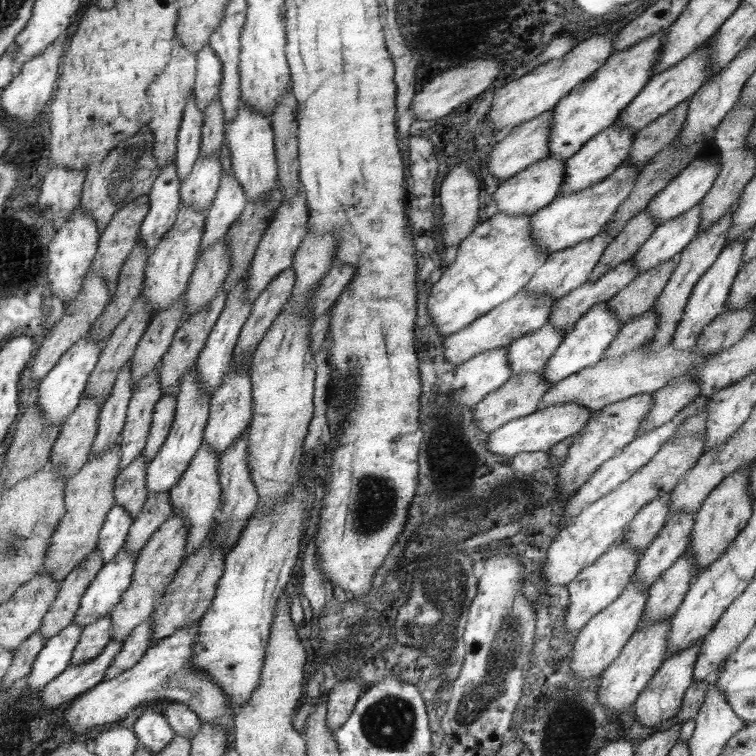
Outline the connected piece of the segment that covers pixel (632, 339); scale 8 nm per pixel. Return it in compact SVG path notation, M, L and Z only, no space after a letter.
M655 308L640 313L632 322L621 326L617 338L613 340L604 358L624 356L635 348L640 348L654 336L658 324Z

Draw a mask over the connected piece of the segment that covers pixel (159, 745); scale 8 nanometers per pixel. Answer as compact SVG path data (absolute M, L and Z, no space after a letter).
M147 709L134 722L131 729L137 734L139 744L158 754L174 740L175 732L166 717L157 710Z

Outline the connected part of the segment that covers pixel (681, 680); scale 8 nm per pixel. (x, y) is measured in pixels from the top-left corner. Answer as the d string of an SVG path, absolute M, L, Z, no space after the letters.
M701 642L694 643L684 650L668 656L656 674L650 679L649 686L641 692L640 698L633 704L633 712L642 726L656 726L660 722L670 720L677 716L681 709L682 699L686 690L695 681L693 675L693 666L698 658Z

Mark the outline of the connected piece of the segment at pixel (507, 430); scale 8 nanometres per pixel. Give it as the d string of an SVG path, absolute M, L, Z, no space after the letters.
M573 400L564 404L544 407L528 416L512 420L497 428L496 431L489 433L487 448L498 456L504 456L504 458L513 458L522 452L549 452L561 440L568 439L569 436L580 432L587 420L591 418L592 412L589 408L584 408Z

